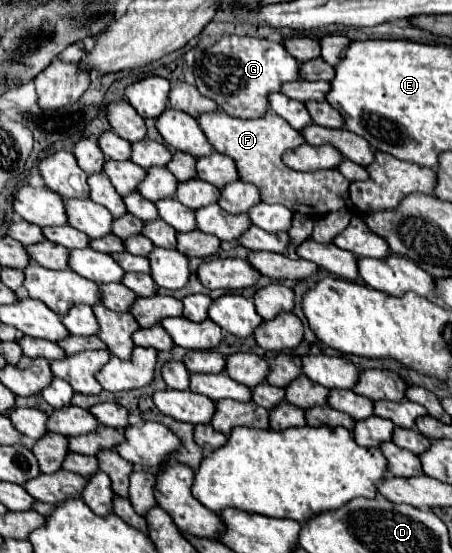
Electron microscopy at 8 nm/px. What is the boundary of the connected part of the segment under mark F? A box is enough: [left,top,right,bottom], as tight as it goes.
[197,110,349,214]

